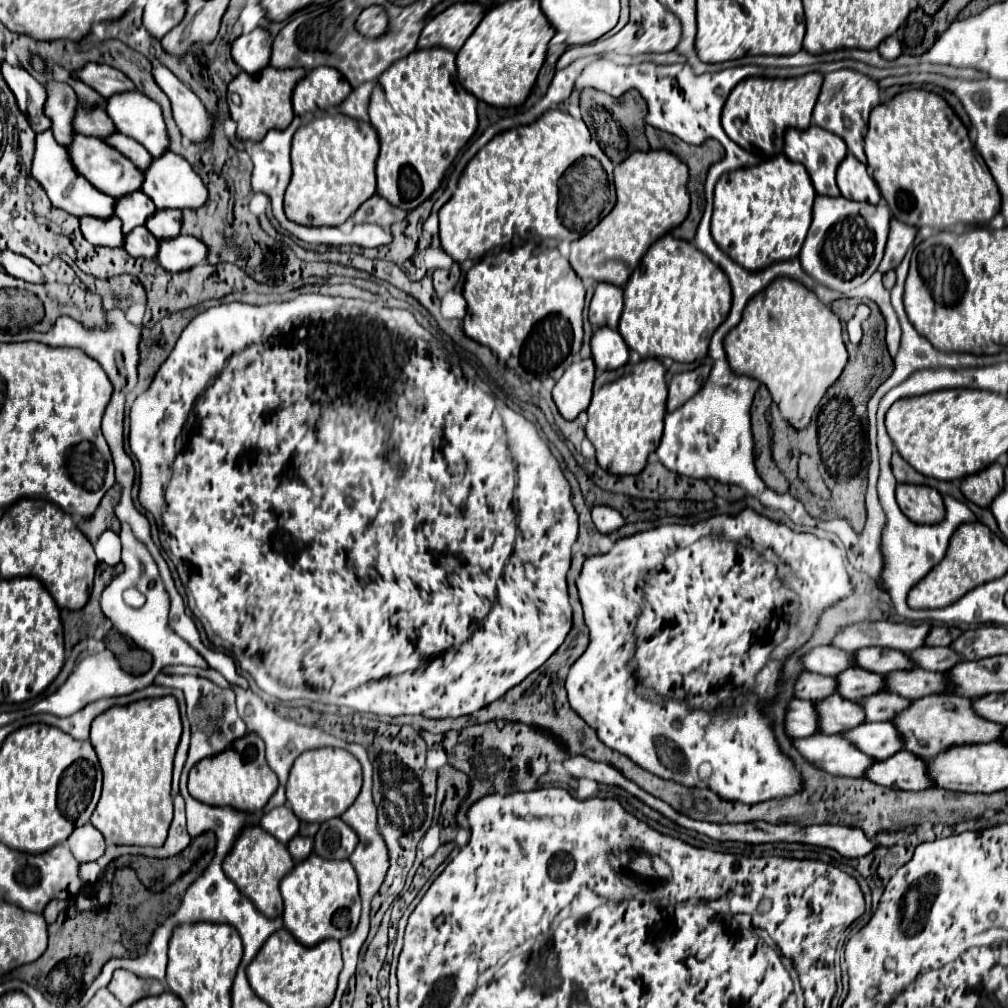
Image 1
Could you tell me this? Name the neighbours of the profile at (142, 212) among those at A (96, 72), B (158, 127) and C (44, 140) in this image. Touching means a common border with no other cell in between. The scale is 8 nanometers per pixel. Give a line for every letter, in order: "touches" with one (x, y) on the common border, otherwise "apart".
A: apart
B: apart
C: touches (112, 207)

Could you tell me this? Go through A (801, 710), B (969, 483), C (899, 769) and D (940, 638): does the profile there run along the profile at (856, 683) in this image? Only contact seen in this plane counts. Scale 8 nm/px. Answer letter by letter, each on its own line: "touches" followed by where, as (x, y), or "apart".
A: apart
B: apart
C: apart
D: apart

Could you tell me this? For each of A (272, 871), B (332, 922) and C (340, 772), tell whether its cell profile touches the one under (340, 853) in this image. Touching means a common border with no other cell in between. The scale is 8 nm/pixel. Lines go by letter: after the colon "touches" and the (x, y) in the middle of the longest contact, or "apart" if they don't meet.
A: apart
B: touches (328, 859)
C: touches (329, 819)

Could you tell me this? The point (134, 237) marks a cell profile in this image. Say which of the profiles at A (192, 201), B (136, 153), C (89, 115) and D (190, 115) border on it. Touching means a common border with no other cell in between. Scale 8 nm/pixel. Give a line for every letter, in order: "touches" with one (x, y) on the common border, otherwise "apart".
A: apart
B: apart
C: apart
D: apart

